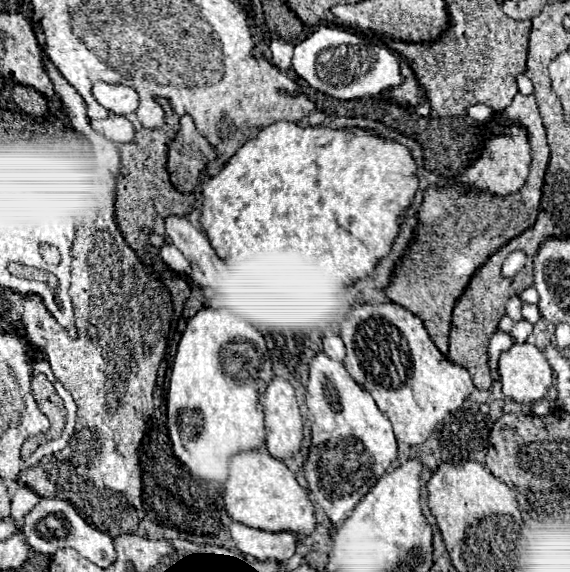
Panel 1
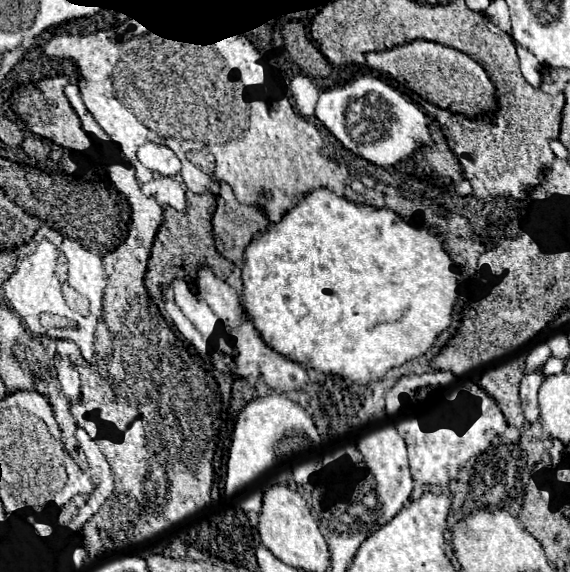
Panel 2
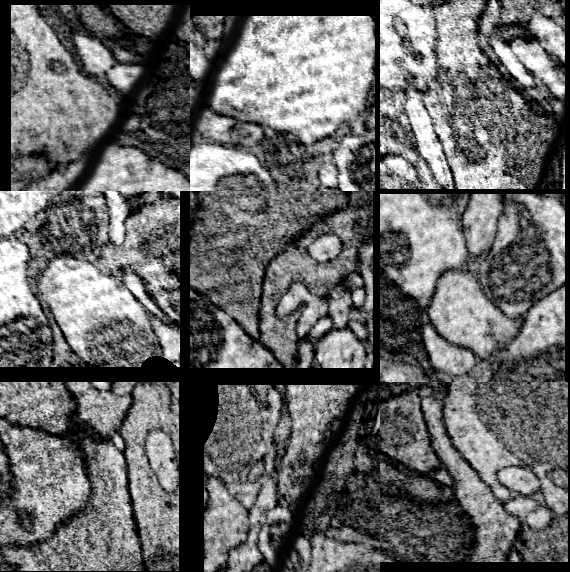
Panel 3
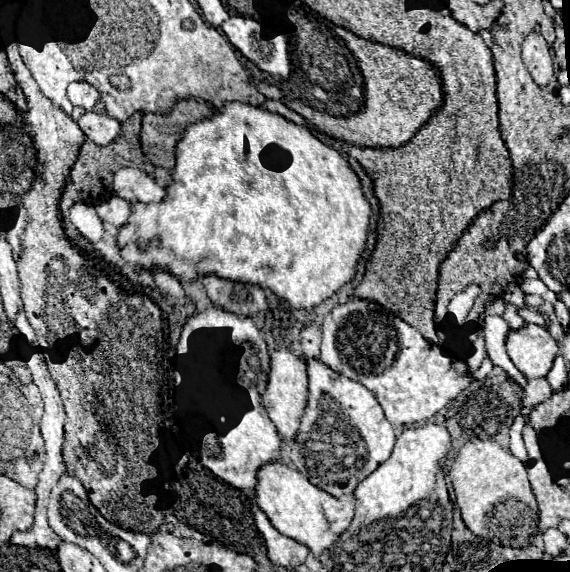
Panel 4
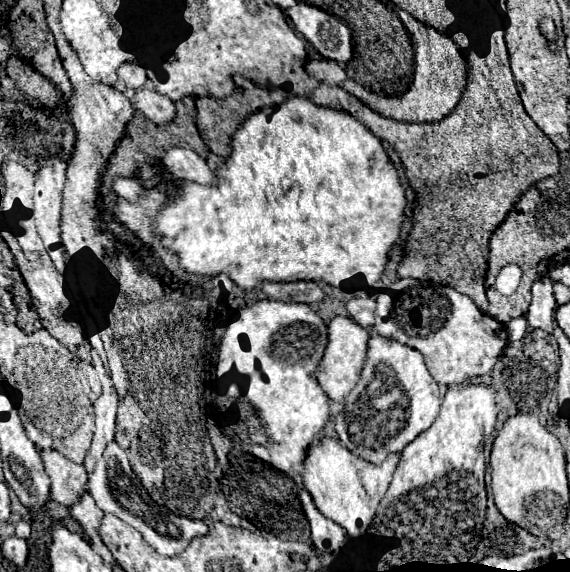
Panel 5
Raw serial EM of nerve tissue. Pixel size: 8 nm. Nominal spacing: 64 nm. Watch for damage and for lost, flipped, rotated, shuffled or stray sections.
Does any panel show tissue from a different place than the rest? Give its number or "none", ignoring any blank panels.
none

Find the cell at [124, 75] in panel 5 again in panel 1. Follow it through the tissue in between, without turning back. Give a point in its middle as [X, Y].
[120, 99]

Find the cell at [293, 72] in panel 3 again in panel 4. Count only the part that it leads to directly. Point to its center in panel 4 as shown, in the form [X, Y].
[268, 195]

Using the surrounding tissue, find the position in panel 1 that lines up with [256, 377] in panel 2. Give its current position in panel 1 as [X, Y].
[207, 292]

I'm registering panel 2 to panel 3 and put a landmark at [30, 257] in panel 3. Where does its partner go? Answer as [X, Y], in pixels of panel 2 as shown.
[460, 512]

